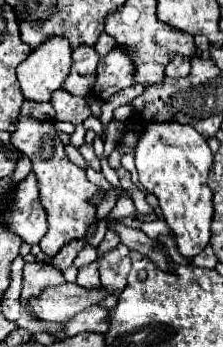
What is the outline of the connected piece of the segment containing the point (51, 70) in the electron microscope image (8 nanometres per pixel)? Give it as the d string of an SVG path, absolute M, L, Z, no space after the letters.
M50 35L42 47L34 49L28 59L18 65L16 75L20 89L30 101L50 101L54 89L62 87L72 67L72 47L68 39Z

